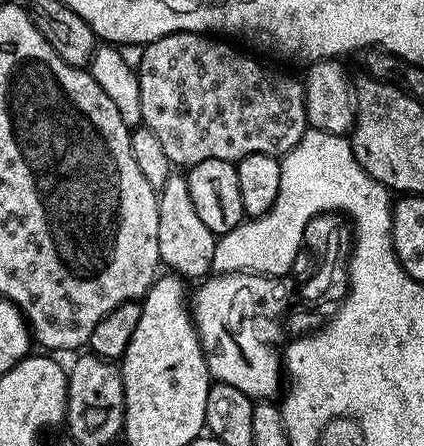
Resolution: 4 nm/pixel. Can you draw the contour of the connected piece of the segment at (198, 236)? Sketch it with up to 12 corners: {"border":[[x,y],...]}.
{"border":[[189,181],[159,189],[159,254],[170,273],[210,275],[217,236]]}

